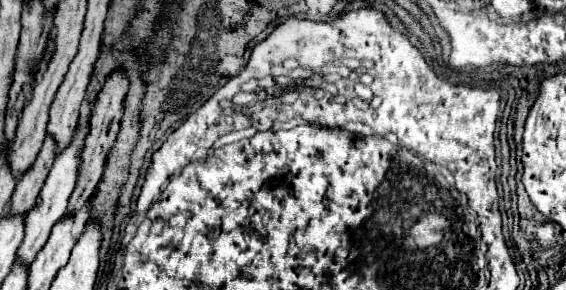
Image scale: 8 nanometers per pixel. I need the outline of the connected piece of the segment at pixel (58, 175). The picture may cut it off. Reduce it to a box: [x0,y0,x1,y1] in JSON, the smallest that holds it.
[18,125,88,265]

